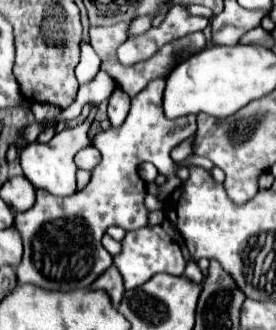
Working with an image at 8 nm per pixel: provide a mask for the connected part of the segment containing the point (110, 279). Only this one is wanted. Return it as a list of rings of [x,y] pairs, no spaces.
[[[111,267],[111,269],[107,269],[105,273],[101,273],[95,281],[93,281],[93,285],[91,285],[93,289],[103,289],[103,291],[107,291],[109,293],[109,297],[111,297],[111,301],[113,301],[113,307],[117,307],[119,305],[119,301],[121,301],[121,297],[123,297],[123,279],[119,277],[119,271],[115,269],[115,267]]]

